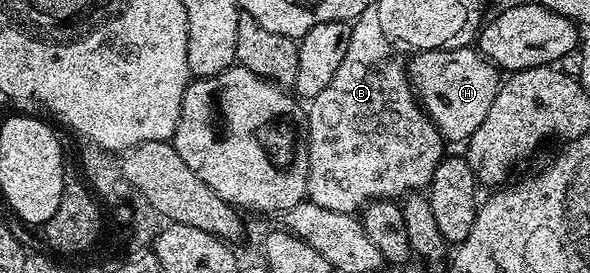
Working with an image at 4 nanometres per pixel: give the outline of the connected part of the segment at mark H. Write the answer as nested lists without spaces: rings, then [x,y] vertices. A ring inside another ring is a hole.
[[[477,47],[433,48],[430,52],[418,52],[408,60],[410,83],[425,113],[434,127],[447,141],[465,142],[484,122],[492,101],[498,93],[499,69],[495,68]]]

